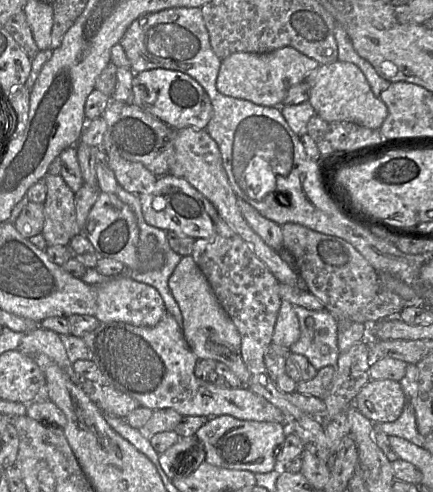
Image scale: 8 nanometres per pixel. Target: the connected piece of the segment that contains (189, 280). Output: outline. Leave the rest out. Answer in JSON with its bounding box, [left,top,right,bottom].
[168,256,250,386]

